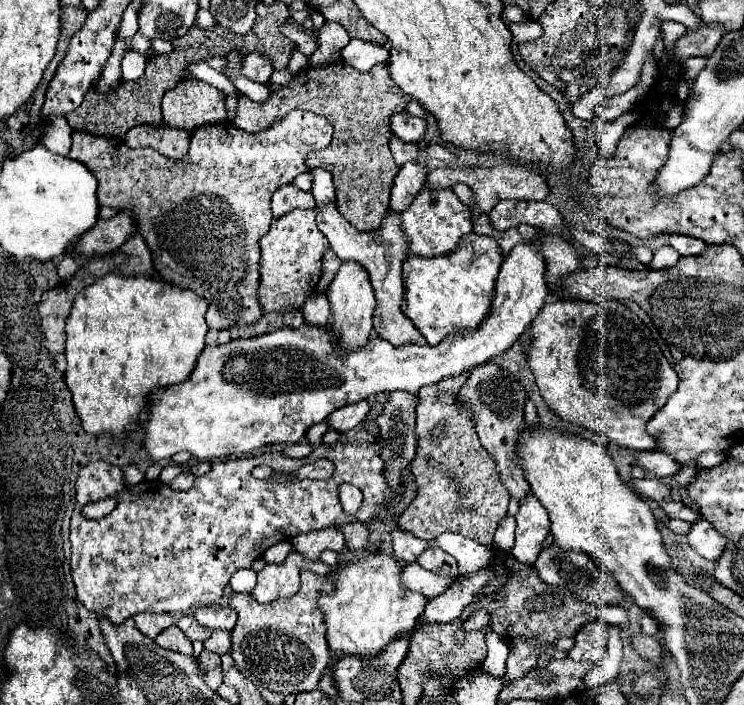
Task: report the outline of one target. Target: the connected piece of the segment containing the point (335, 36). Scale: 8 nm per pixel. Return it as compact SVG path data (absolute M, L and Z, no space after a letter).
M325 23L319 33L317 33L317 51L309 57L309 65L311 67L325 67L337 61L337 53L341 53L341 49L345 45L349 45L351 37L347 35L347 31L337 25L337 23Z

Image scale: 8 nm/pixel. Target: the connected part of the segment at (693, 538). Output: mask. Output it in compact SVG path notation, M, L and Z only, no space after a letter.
M699 519L691 523L691 529L687 533L687 543L701 557L709 561L717 561L725 549L725 537L721 537L721 533L713 525L709 525L707 519Z

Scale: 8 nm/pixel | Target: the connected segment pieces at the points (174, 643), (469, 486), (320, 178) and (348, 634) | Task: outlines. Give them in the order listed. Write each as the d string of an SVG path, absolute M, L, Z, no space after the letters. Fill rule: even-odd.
M171 625L171 627L167 627L165 631L161 631L161 633L155 637L155 643L157 643L159 647L171 649L171 651L175 651L175 653L193 655L191 641L183 635L183 631L181 631L177 625Z
M459 373L447 379L441 379L433 385L421 387L419 389L419 405L417 405L417 455L413 459L411 471L417 479L419 493L415 501L409 505L409 509L399 517L399 525L405 531L411 531L419 539L435 539L437 535L445 531L455 531L461 533L477 543L491 545L493 543L493 533L497 529L497 521L507 515L507 503L511 499L509 491L501 485L499 471L495 459L485 451L485 447L479 443L477 431L473 429L473 421L469 417L469 409L457 401L457 393L461 385L465 383L469 373ZM429 459L435 459L437 465L431 467Z
M311 169L309 171L313 175L313 197L315 197L315 203L321 205L323 201L335 201L335 195L331 193L331 175L329 171L325 169Z
M357 553L347 567L331 571L335 583L333 595L319 597L319 609L325 617L327 643L335 655L373 657L401 635L415 629L417 617L427 605L427 597L405 591L399 585L401 567L387 553Z

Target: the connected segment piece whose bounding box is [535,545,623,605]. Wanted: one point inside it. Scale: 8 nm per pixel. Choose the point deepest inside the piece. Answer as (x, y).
(557, 567)

